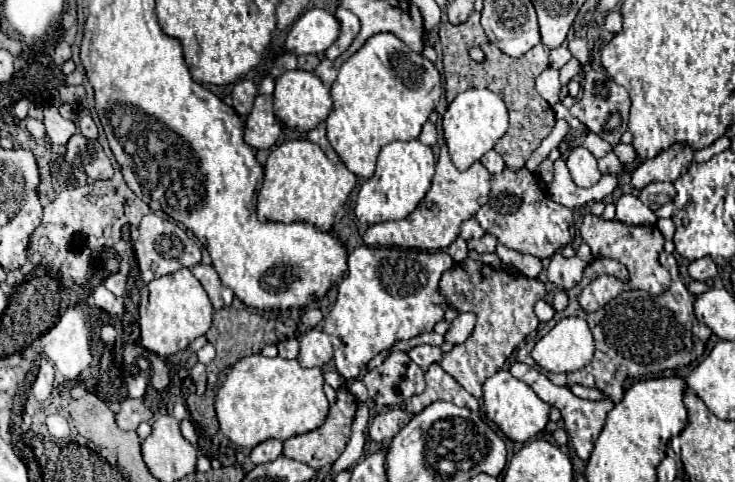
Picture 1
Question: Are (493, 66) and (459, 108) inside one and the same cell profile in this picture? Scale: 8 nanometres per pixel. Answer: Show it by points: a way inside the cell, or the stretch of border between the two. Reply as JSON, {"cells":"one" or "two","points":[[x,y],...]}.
{"cells":"two","points":[[446,104],[453,102],[461,92],[471,88],[487,89],[500,96],[508,110],[508,130],[503,138],[497,142],[494,149]]}

